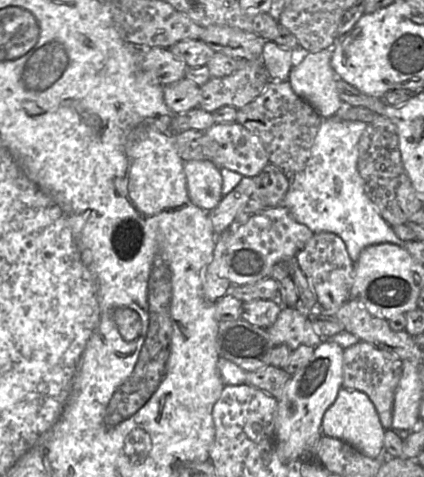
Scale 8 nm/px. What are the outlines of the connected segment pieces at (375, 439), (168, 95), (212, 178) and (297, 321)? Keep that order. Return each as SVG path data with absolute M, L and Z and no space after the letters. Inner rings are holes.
M341 387L334 403L326 410L322 419L321 432L328 437L340 439L369 458L383 454L385 429L369 397L358 390Z
M186 78L165 85L163 88L164 101L175 114L181 114L198 107L201 101L200 87Z
M191 160L183 164L186 188L191 202L209 212L222 199L220 168L207 160Z
M282 306L276 321L266 330L276 345L286 345L290 350L300 345L315 348L323 341L310 320L296 308Z

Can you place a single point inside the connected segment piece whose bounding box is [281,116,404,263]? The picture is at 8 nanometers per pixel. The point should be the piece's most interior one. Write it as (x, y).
(328, 195)

